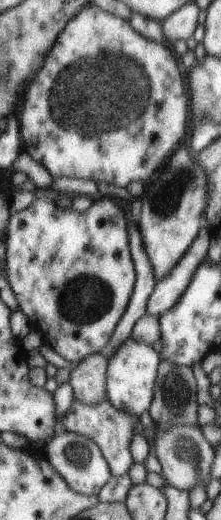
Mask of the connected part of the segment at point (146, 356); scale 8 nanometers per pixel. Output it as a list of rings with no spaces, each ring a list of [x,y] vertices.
[[[129,337],[107,360],[106,392],[108,401],[117,410],[123,410],[127,414],[133,414],[135,418],[141,418],[142,414],[149,410],[153,401],[160,354],[157,354],[151,345],[135,342],[133,338]]]

